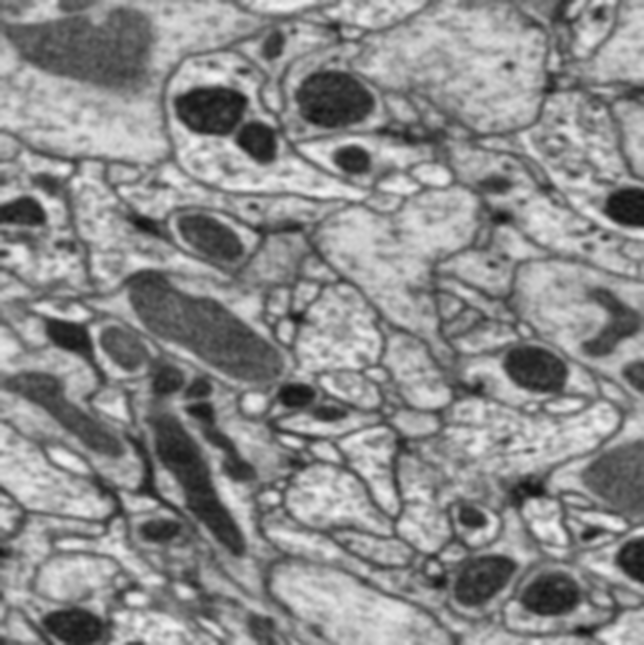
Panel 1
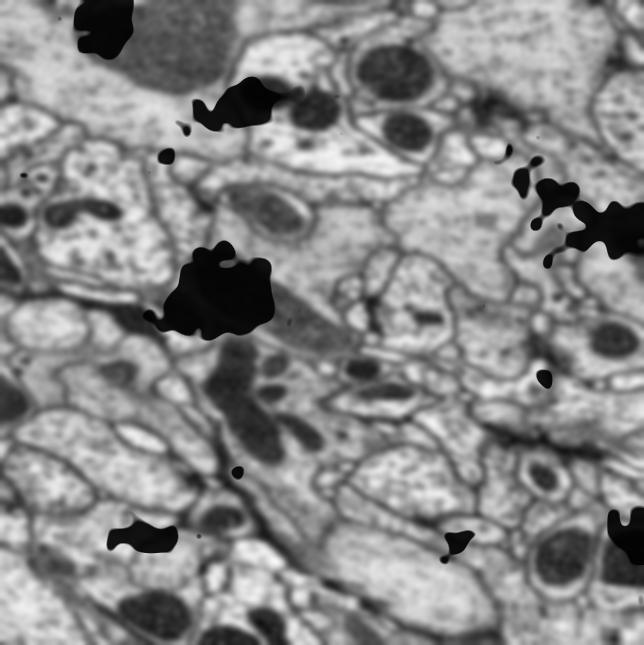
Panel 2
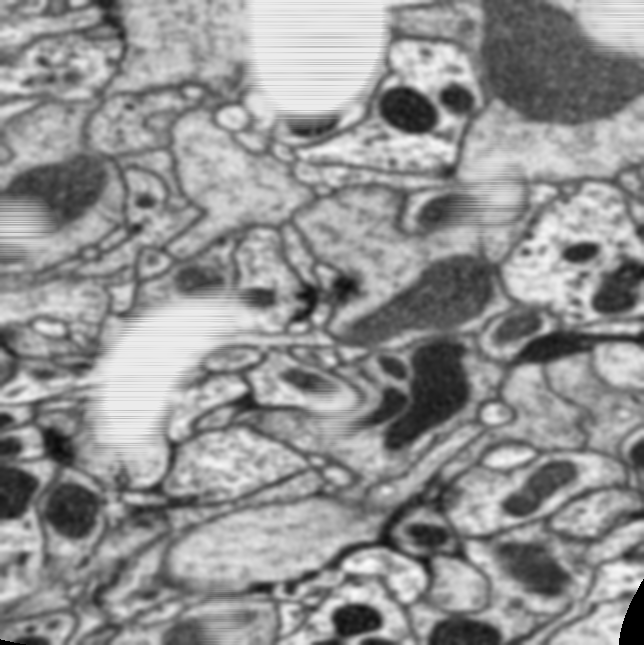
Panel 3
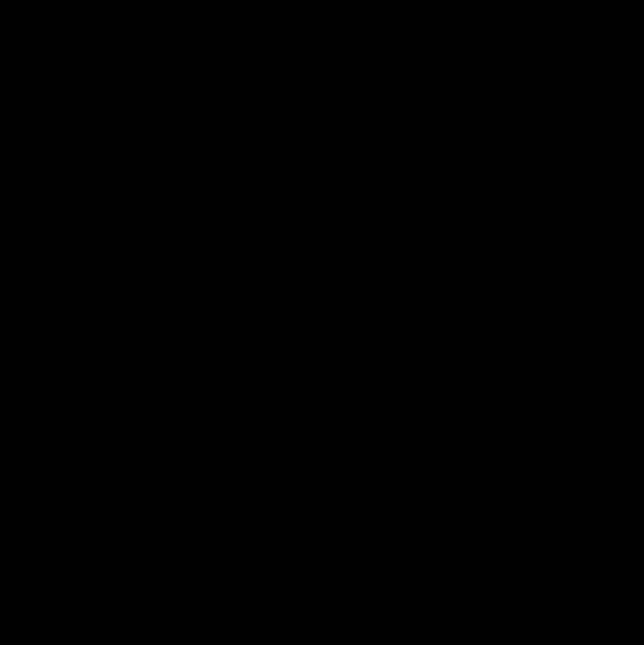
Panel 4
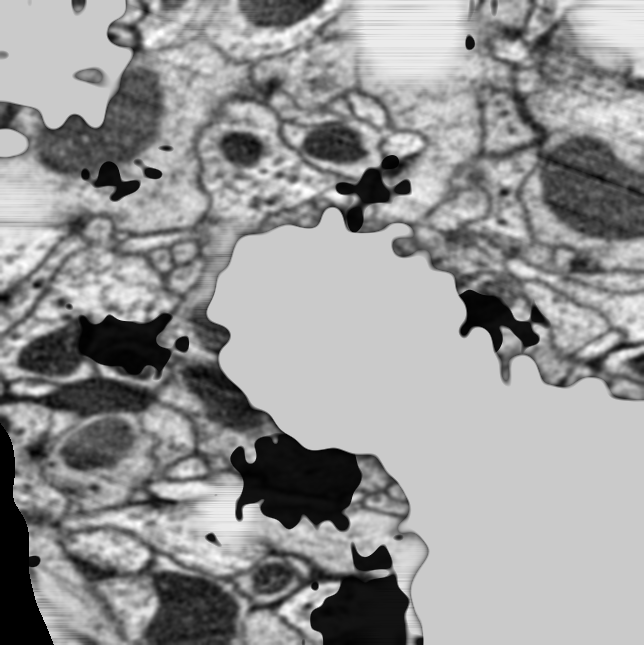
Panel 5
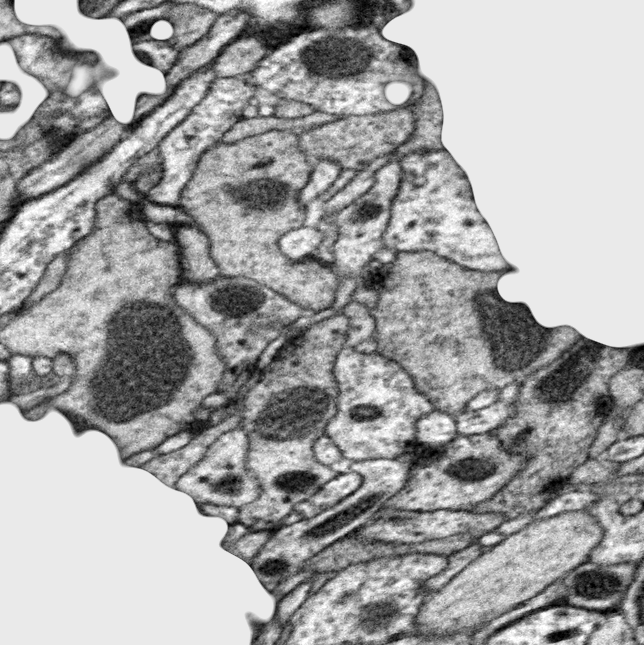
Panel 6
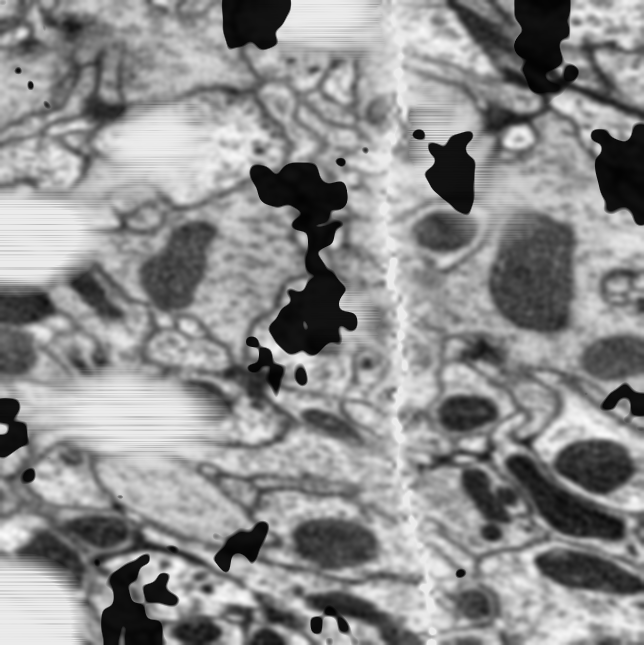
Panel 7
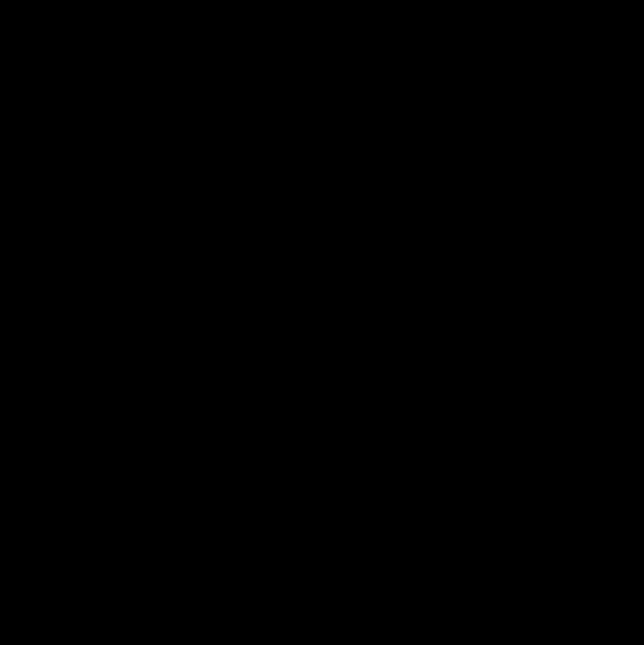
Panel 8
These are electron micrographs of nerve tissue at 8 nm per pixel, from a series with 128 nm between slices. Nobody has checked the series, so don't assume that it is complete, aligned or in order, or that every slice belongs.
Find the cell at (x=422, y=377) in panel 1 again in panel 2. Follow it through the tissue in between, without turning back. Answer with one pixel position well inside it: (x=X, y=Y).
(x=496, y=339)

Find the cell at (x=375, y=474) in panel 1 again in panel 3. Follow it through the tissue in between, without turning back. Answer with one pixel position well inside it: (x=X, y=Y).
(x=186, y=406)

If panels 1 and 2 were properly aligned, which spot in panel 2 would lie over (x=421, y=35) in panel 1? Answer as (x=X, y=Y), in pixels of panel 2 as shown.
(x=483, y=10)

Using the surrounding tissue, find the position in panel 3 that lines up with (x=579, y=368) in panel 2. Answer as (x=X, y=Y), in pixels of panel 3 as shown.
(x=91, y=316)

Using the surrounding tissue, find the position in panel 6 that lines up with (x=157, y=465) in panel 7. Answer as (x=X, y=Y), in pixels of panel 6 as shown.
(x=545, y=522)

